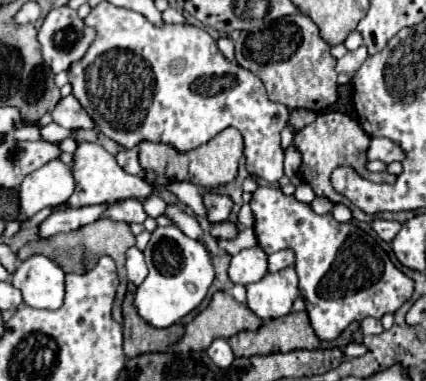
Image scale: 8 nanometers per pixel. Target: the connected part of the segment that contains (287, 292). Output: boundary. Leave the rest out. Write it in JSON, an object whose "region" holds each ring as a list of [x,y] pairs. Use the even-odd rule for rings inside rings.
{"region":[[[285,268],[277,274],[265,274],[259,282],[249,284],[247,286],[247,306],[261,318],[261,320],[269,320],[269,318],[281,318],[287,316],[291,312],[293,300],[299,294],[297,288],[297,272],[293,268]]]}

